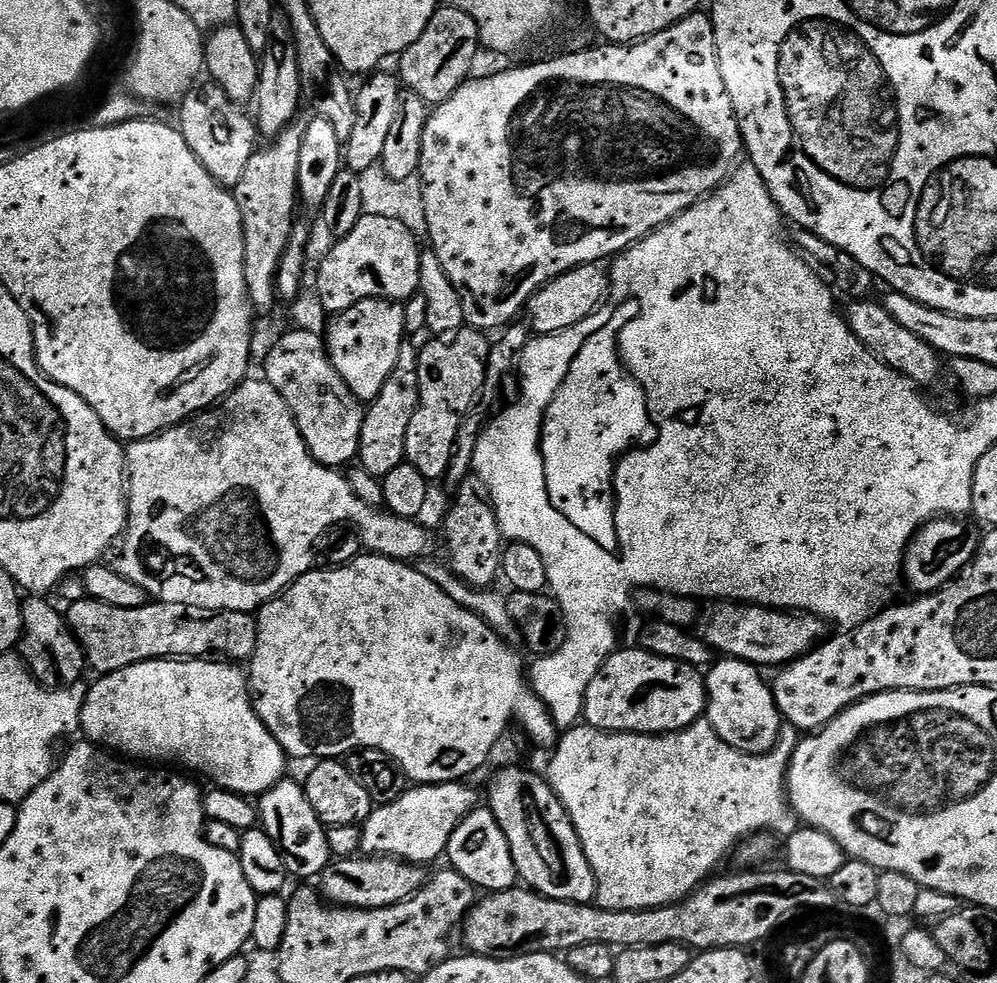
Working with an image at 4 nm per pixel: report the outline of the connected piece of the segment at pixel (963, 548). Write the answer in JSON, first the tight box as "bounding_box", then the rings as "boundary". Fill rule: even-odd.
{"bounding_box":[902,518,978,594],"boundary":[[[937,518],[923,524],[920,531],[908,543],[904,551],[902,576],[913,588],[913,593],[927,594],[936,592],[939,588],[956,579],[966,565],[976,555],[978,536],[964,525],[960,518]]]}

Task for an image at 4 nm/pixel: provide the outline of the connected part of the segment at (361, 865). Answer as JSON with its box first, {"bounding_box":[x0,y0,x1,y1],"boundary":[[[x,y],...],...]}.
{"bounding_box":[318,854,426,908],"boundary":[[[357,854],[333,859],[318,877],[318,891],[327,903],[338,908],[389,908],[403,900],[410,900],[413,894],[424,887],[425,879],[426,872],[421,865],[398,860],[395,856]]]}

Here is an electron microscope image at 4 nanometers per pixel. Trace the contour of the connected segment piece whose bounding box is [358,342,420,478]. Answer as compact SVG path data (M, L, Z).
M406 342L398 350L398 362L386 378L386 386L367 405L362 422L360 439L359 467L366 469L371 476L384 477L394 470L394 466L405 463L406 430L410 430L410 418L414 418L420 407L420 387L418 386L418 362L420 354L417 345Z

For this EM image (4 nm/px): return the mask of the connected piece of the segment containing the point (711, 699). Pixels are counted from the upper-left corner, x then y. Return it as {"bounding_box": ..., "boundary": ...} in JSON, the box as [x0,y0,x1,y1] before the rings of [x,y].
{"bounding_box":[707,658,782,756],"boundary":[[[720,658],[707,669],[708,725],[730,746],[739,752],[761,756],[769,752],[780,739],[782,717],[776,705],[776,694],[771,683],[764,681],[765,673],[745,660]]]}

